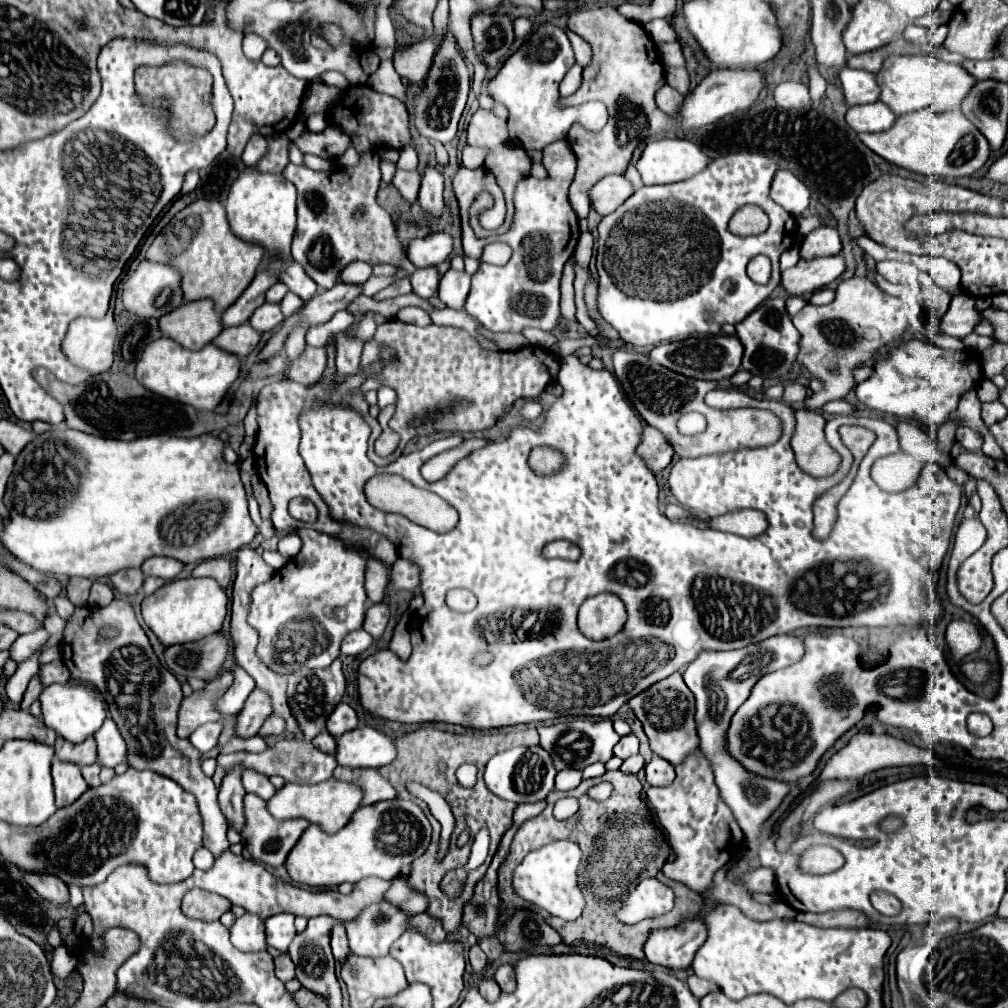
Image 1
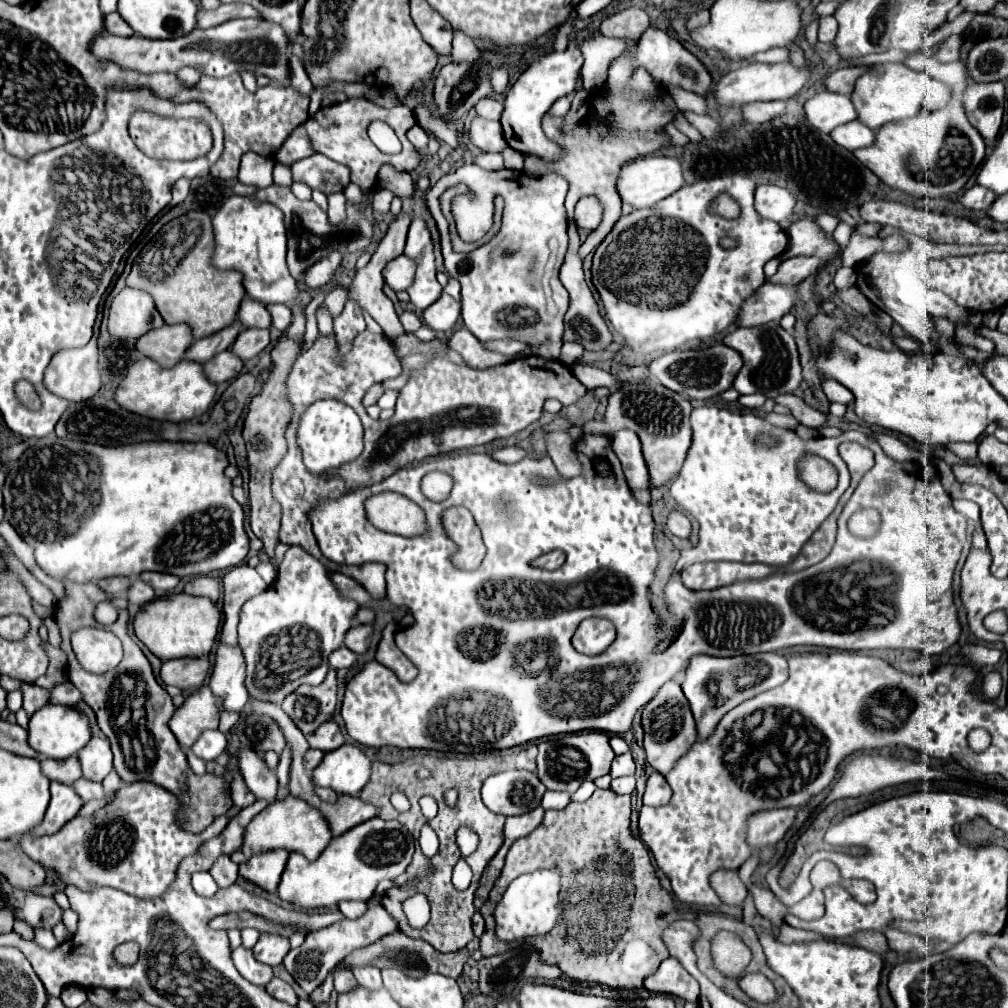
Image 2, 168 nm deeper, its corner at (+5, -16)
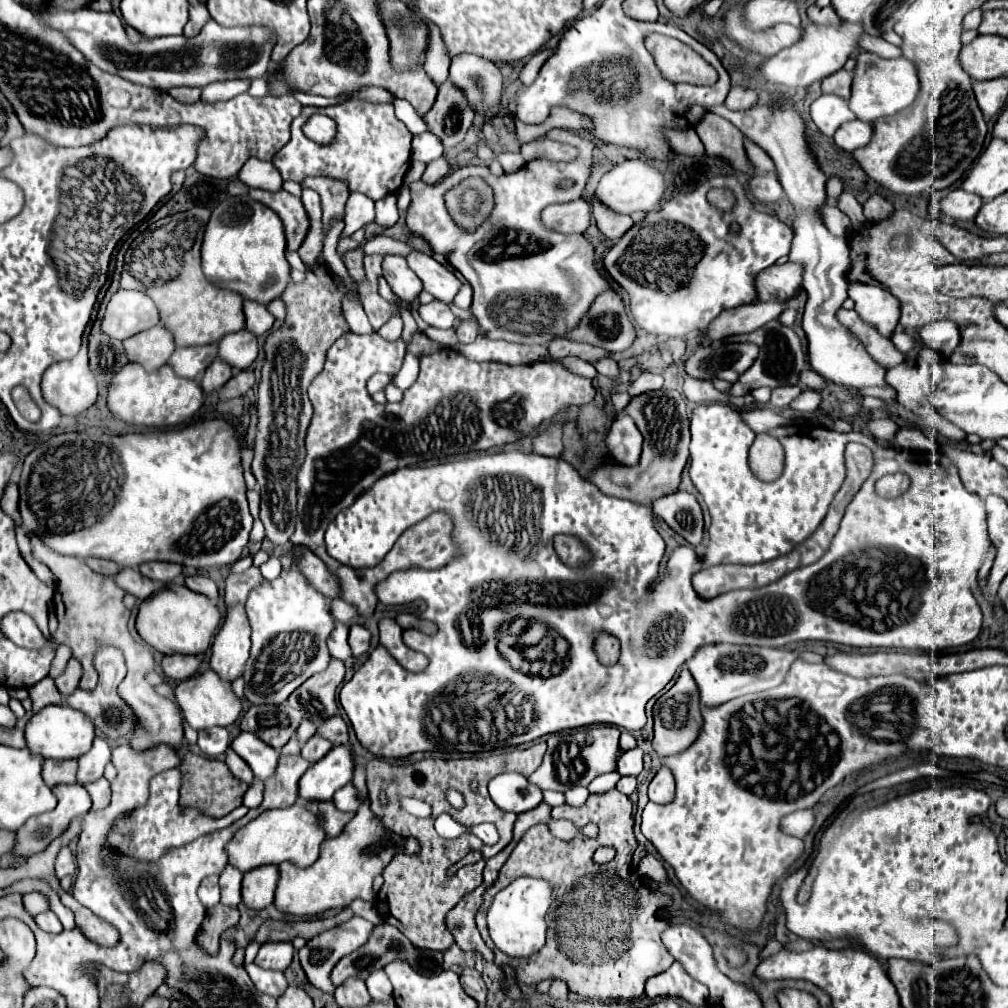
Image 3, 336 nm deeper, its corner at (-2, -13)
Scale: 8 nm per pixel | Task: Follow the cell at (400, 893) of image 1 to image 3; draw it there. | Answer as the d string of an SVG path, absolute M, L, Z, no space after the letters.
M351 917L349 921L345 921L343 925L337 925L321 935L315 935L313 939L307 941L307 945L303 949L299 949L299 961L301 961L301 967L303 971L307 973L307 979L311 981L311 985L315 985L317 989L321 991L327 991L327 993L333 995L335 992L335 986L333 983L329 983L329 973L331 969L335 967L335 963L345 957L347 953L359 949L363 943L367 943L371 931L373 931L373 923L363 919L363 917Z

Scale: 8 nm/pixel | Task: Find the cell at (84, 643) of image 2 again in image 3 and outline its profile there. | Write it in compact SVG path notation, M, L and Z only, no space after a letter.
M101 645L94 656L94 667L99 676L97 687L93 691L75 689L69 697L65 697L65 703L85 713L93 721L93 725L105 733L105 737L109 739L127 737L127 733L131 733L131 723L135 717L131 717L131 709L127 709L127 703L121 701L117 692L118 685L123 680L123 671L125 671L123 653L113 645Z

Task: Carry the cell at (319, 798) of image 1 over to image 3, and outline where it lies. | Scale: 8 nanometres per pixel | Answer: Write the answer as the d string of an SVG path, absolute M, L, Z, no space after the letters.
M293 805L285 809L269 809L263 811L257 819L241 827L235 837L227 845L229 863L239 871L247 871L259 865L279 865L283 861L293 861L299 867L309 867L319 857L319 847L325 841L325 829L315 813L305 809L303 805Z

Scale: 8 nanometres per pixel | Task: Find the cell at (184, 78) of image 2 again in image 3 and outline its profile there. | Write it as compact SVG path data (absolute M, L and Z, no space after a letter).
M173 87L173 89L169 89L169 93L177 101L183 101L183 103L191 103L191 101L197 101L201 97L201 89L199 87Z

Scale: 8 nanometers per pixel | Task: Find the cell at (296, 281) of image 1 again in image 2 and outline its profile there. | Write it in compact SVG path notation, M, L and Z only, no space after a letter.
M230 196L216 216L214 226L214 252L212 266L216 270L236 270L242 274L242 286L246 294L262 304L286 304L294 300L300 292L296 280L290 276L286 266L286 228L284 214L268 202L258 202L254 198Z

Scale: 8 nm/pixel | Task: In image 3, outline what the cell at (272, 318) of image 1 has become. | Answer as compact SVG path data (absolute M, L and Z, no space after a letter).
M241 329L237 333L229 333L219 341L219 357L237 369L247 369L259 353L257 335Z

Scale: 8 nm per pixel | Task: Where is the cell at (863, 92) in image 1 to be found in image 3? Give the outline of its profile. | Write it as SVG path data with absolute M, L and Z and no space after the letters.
M821 95L811 103L811 119L823 135L833 135L843 123L853 121L855 113L849 109L849 101L837 95Z

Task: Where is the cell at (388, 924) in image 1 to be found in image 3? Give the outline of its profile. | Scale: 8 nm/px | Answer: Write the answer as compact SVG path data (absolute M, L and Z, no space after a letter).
M377 969L373 971L367 979L365 979L367 987L369 987L369 993L371 993L371 999L373 1001L387 1001L391 995L393 995L393 987L391 987L391 981L387 977L387 973L383 969Z

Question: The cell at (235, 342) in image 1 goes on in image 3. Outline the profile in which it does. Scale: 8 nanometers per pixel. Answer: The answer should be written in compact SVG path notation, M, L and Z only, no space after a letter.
M215 359L203 373L203 379L201 379L201 387L205 393L211 393L211 391L217 391L221 389L229 379L233 377L233 367L221 359Z

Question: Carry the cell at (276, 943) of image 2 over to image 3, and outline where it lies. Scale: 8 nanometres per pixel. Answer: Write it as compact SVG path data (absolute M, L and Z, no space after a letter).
M283 941L263 943L257 957L255 957L255 963L263 965L265 969L285 971L293 959L293 953L295 953L295 947L291 943L283 943Z

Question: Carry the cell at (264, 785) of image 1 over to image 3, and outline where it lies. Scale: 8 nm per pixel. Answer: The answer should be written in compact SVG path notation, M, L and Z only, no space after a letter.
M241 733L235 741L233 741L233 751L247 761L247 765L251 767L251 771L255 773L255 777L265 783L267 779L271 779L275 775L277 763L279 763L279 753L275 749L271 749L271 745L259 741L259 737L255 737L253 733Z

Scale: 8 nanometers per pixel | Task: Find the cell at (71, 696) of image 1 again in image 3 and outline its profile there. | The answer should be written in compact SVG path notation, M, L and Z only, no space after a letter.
M47 705L39 713L35 713L25 727L27 749L45 759L77 759L91 749L93 737L95 727L91 719L81 711L71 709L69 705Z

